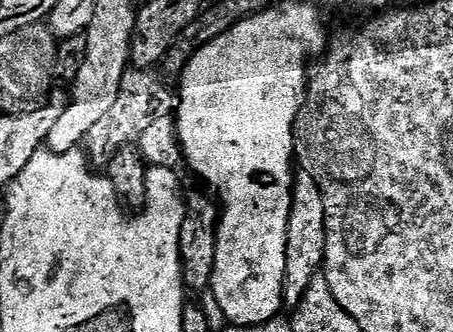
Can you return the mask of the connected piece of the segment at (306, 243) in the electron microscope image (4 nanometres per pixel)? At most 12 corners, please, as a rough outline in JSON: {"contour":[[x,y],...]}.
{"contour":[[293,178],[282,300],[293,307],[326,259],[324,201]]}

